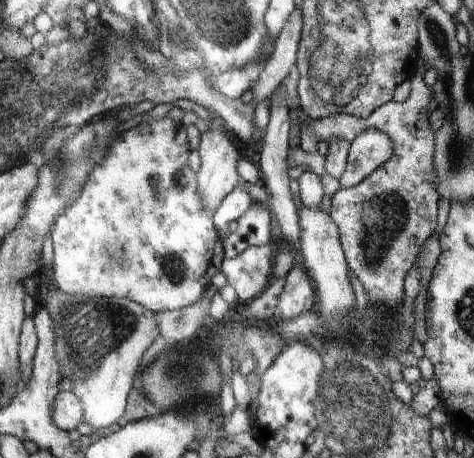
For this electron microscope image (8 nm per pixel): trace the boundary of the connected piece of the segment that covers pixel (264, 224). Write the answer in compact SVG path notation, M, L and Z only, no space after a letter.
M252 201L250 208L236 222L236 230L226 235L226 258L234 258L250 246L270 245L272 218L268 208Z

